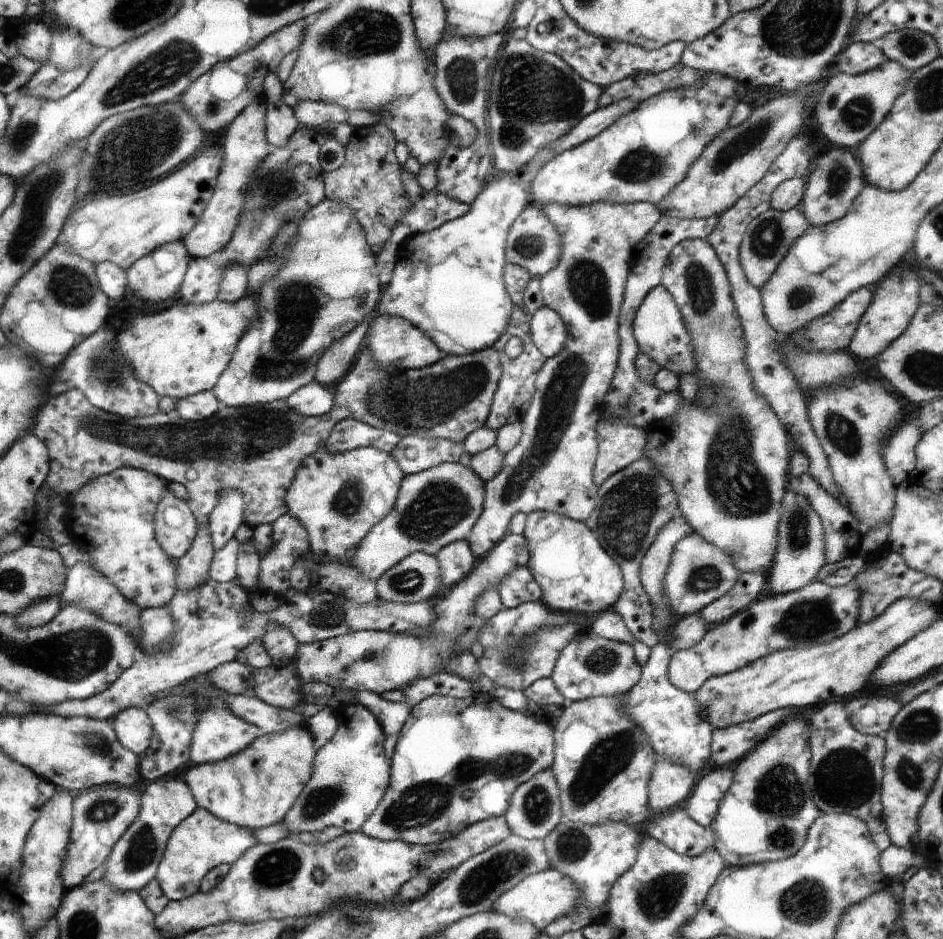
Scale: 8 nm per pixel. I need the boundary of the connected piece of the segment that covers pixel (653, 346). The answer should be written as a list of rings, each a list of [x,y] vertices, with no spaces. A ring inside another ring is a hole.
[[[656,285],[638,307],[633,320],[633,335],[638,343],[639,352],[650,355],[661,368],[671,370],[678,377],[690,374],[696,369],[692,335],[685,325],[680,307],[665,286]]]

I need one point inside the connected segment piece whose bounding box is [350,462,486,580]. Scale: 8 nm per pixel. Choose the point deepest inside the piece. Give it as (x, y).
(441, 505)

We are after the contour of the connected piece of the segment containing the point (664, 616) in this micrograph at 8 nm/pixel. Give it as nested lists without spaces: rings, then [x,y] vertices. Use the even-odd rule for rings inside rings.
[[[676,516],[660,529],[654,542],[641,560],[639,577],[643,589],[654,606],[655,631],[666,627],[674,612],[667,606],[664,594],[665,574],[672,560],[673,550],[682,539],[694,532],[689,522]]]

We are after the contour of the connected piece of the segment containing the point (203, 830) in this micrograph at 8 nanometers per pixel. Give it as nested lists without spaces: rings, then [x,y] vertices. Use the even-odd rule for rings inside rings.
[[[198,807],[198,814],[191,814],[185,819],[186,822],[178,826],[178,834],[174,834],[174,838],[169,838],[170,846],[165,848],[166,862],[162,862],[162,870],[157,870],[155,877],[169,901],[181,901],[192,897],[200,890],[206,873],[218,865],[231,865],[260,843],[255,837],[254,830],[224,822],[202,807]]]

